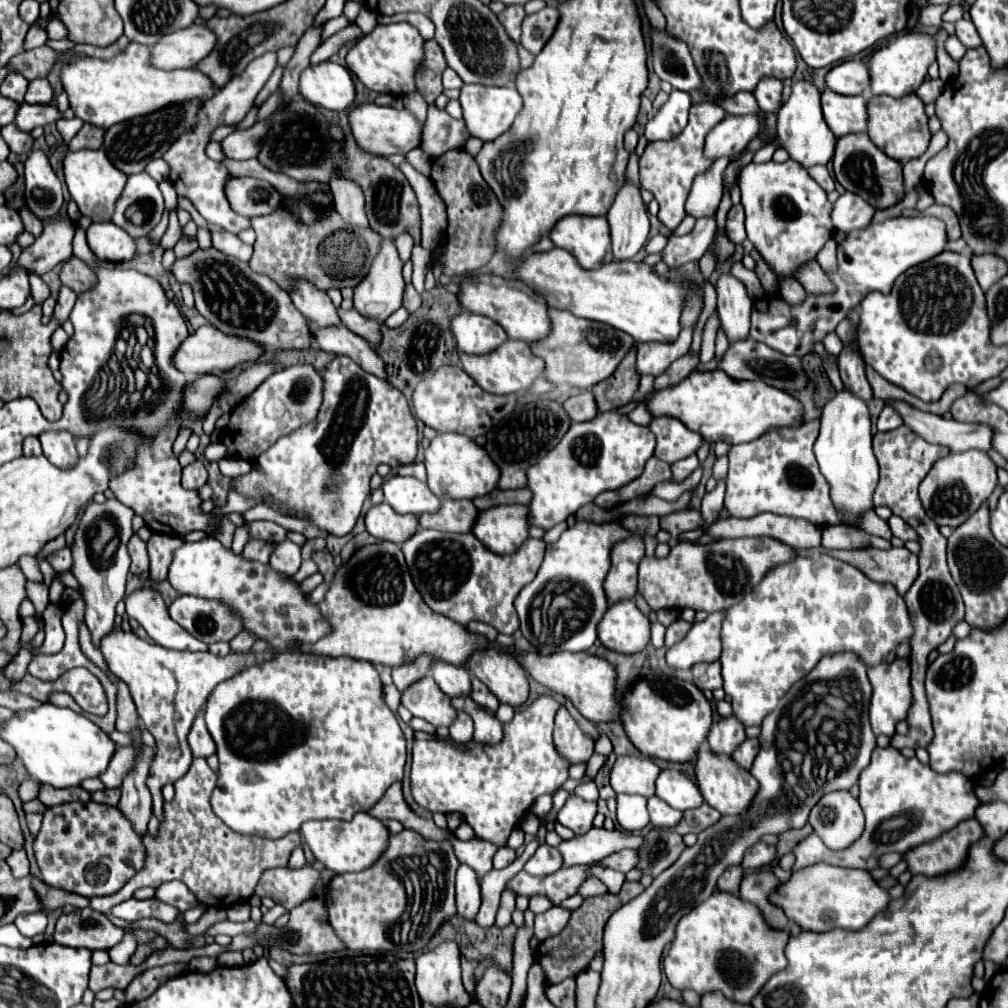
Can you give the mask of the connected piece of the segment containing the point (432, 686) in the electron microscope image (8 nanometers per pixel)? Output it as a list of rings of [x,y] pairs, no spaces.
[[[431,676],[417,680],[401,692],[401,706],[413,716],[431,722],[433,726],[449,726],[455,718],[451,698],[439,690]]]

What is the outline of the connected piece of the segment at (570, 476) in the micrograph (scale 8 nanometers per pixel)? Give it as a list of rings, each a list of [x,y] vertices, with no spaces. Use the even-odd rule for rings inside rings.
[[[599,412],[589,422],[573,424],[563,440],[527,470],[527,488],[533,492],[527,518],[529,526],[539,526],[547,532],[567,520],[579,506],[593,502],[597,494],[617,490],[639,478],[653,450],[655,436],[651,430],[633,424],[619,412]]]

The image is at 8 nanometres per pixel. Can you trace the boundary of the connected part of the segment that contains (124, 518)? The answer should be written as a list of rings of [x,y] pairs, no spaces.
[[[107,500],[105,504],[89,504],[81,516],[77,536],[73,542],[73,574],[83,586],[83,600],[87,604],[85,624],[91,632],[91,642],[101,648],[105,636],[113,630],[115,606],[125,596],[125,578],[129,572],[127,542],[133,536],[131,518],[135,512],[119,500]]]

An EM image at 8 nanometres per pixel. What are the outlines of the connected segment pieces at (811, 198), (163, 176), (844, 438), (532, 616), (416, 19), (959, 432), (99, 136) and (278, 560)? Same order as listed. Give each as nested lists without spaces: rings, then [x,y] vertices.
[[[795,160],[747,164],[739,174],[741,204],[745,208],[747,238],[771,264],[777,276],[793,276],[797,266],[815,258],[819,248],[835,234],[829,212],[831,202],[825,190],[799,168]]]
[[[159,158],[159,160],[153,160],[153,162],[145,168],[145,172],[147,172],[149,176],[153,176],[157,182],[163,182],[163,180],[167,180],[167,176],[169,176],[169,164],[167,164],[163,158]]]
[[[843,386],[843,390],[839,390],[823,408],[821,432],[815,442],[815,456],[821,474],[831,484],[831,498],[835,506],[841,508],[849,526],[855,526],[851,520],[855,520],[861,512],[873,508],[871,496],[879,480],[879,466],[871,448],[871,438],[873,434],[867,402]]]
[[[575,522],[575,526],[567,528],[555,544],[547,546],[535,580],[527,584],[515,600],[521,632],[539,654],[555,654],[563,650],[583,652],[593,646],[597,640],[597,624],[609,608],[603,588],[611,564],[609,552],[611,546],[627,534],[629,532],[621,528],[619,522]]]
[[[409,12],[409,14],[393,14],[393,16],[381,16],[377,14],[377,22],[379,24],[389,24],[389,22],[409,22],[411,26],[415,26],[419,30],[419,34],[423,36],[423,40],[431,40],[433,38],[433,22],[417,12]]]
[[[891,402],[891,406],[903,416],[903,422],[913,428],[919,436],[933,444],[949,446],[951,452],[965,450],[991,450],[993,448],[993,428],[987,424],[965,424],[957,420],[945,420],[931,412],[921,412],[905,402]]]
[[[83,124],[77,136],[69,142],[69,150],[83,150],[83,148],[99,150],[103,146],[103,134],[105,134],[103,128],[93,124]]]
[[[285,540],[275,548],[269,564],[273,570],[277,570],[281,574],[295,576],[301,566],[301,548],[297,544],[293,544],[291,540]]]

